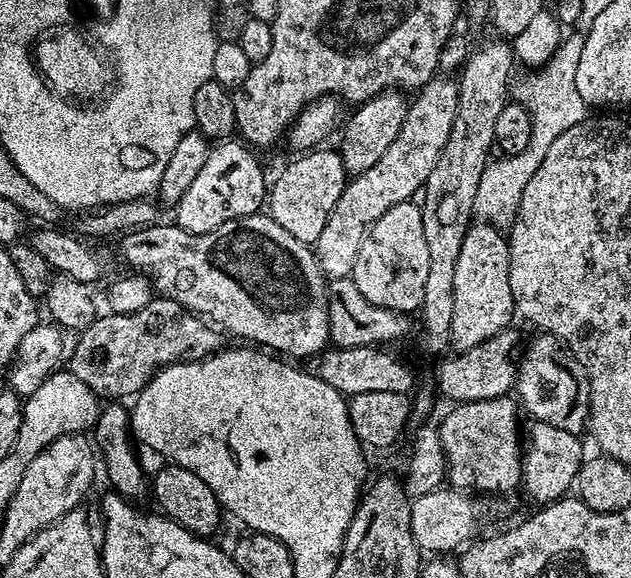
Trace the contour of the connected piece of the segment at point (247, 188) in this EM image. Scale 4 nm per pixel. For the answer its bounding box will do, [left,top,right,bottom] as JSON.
[173,141,269,235]

